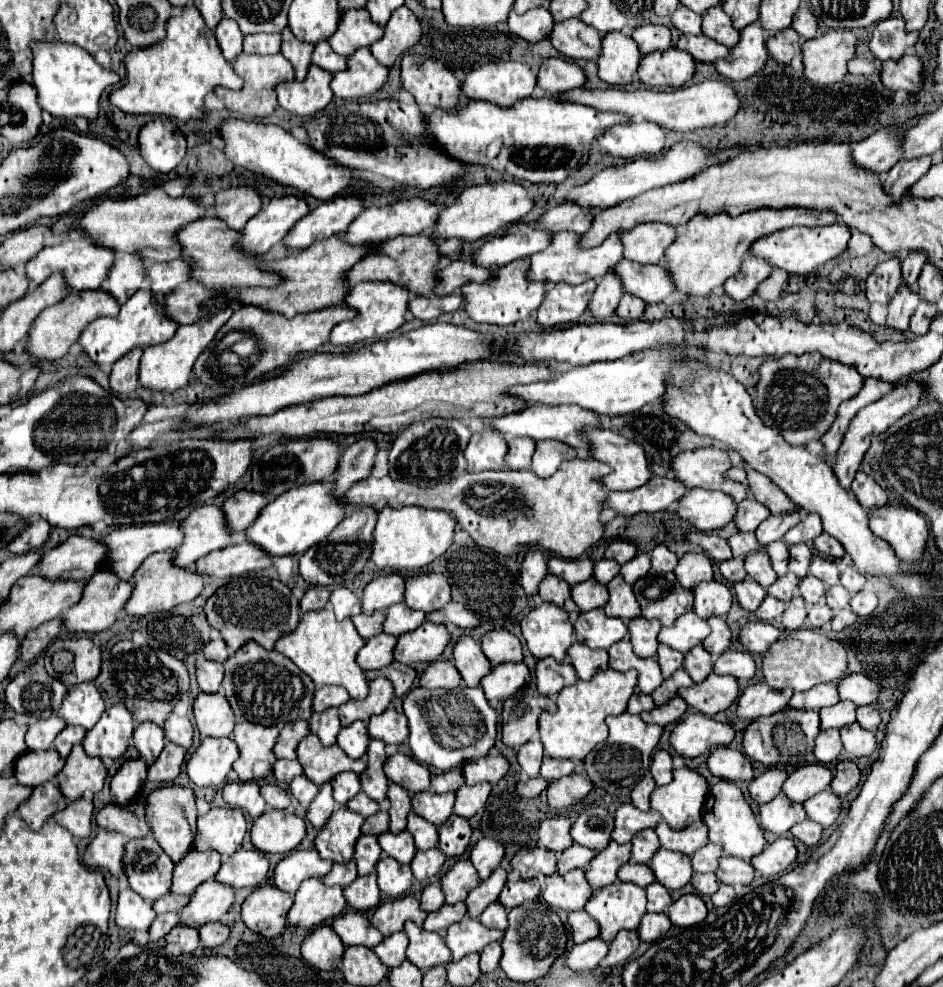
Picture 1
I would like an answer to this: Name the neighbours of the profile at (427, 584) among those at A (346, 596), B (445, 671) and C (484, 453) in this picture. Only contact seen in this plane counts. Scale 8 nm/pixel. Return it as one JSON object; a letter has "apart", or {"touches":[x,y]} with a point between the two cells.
{"A":"apart","B":"apart","C":"apart"}

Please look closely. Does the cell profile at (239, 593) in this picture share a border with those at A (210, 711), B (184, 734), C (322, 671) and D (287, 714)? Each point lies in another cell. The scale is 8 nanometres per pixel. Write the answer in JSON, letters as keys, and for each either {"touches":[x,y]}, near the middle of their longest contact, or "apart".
{"A":"apart","B":"apart","C":{"touches":[288,633]},"D":{"touches":[256,643]}}

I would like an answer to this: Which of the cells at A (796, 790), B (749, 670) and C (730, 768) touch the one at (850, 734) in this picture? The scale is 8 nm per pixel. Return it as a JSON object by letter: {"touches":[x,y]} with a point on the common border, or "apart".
{"A":"apart","B":"apart","C":"apart"}

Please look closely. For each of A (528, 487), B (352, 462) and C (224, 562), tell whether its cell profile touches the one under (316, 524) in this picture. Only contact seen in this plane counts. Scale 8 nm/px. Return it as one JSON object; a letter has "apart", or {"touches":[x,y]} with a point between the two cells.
{"A":{"touches":[344,503]},"B":{"touches":[333,490]},"C":{"touches":[258,547]}}

